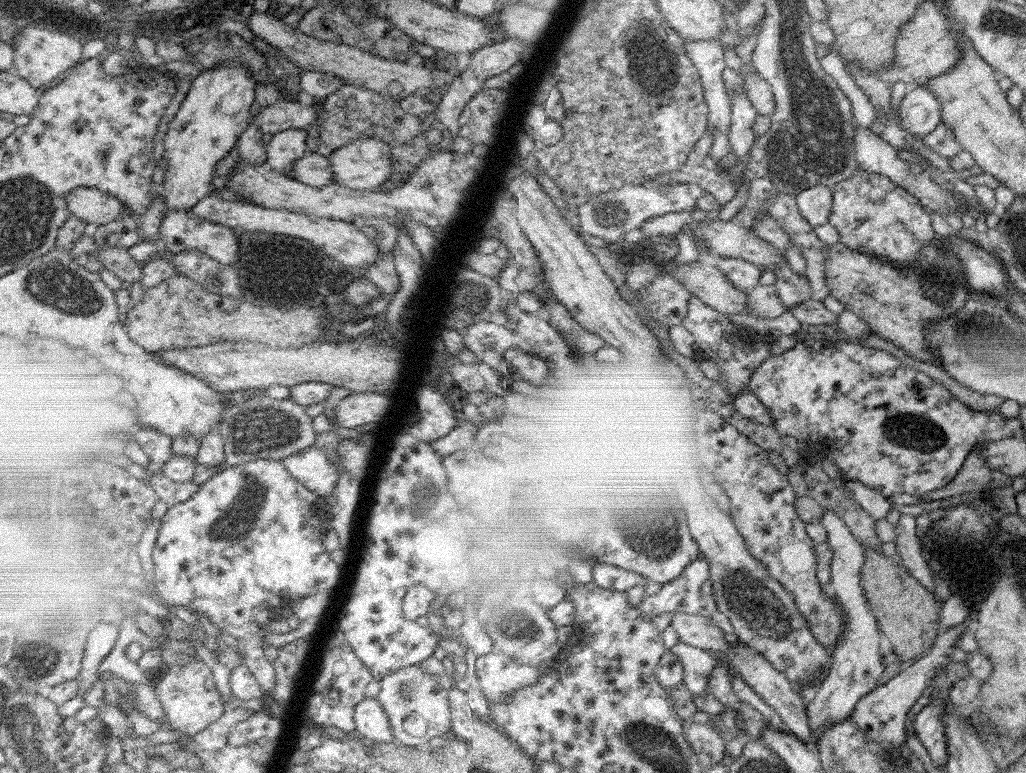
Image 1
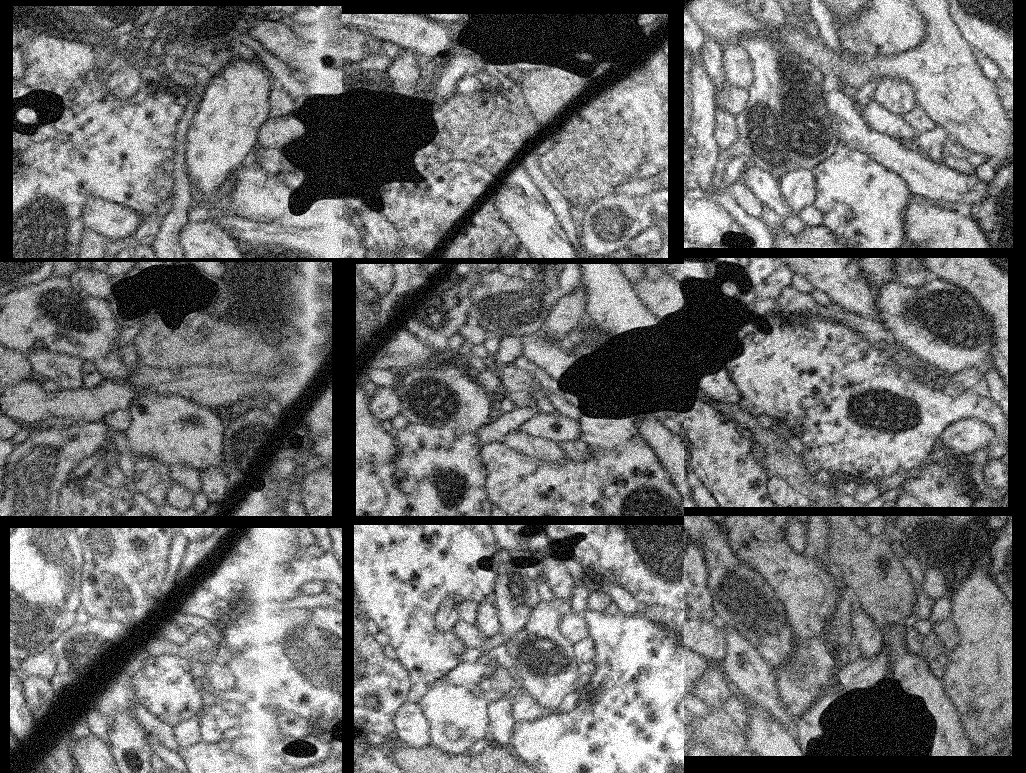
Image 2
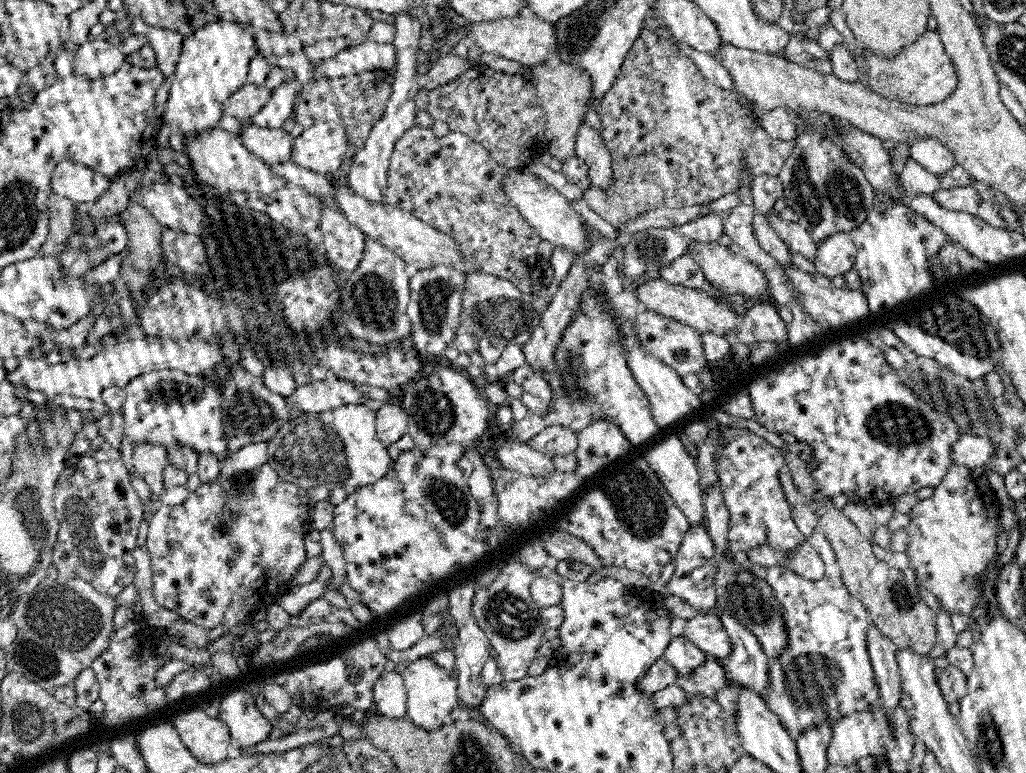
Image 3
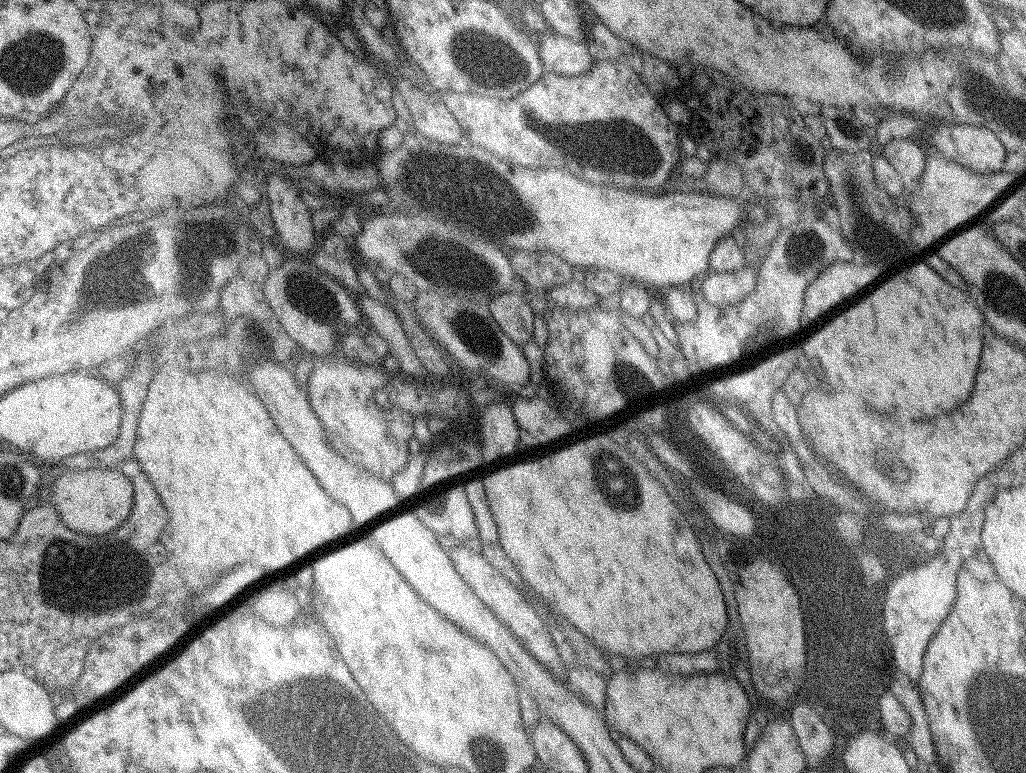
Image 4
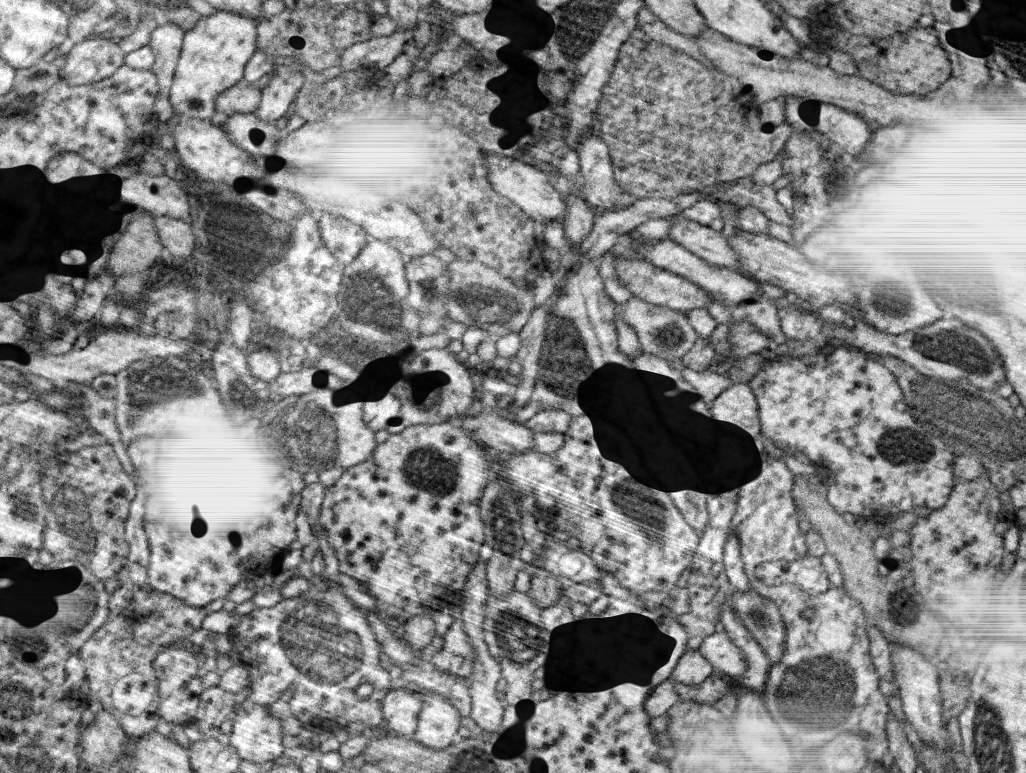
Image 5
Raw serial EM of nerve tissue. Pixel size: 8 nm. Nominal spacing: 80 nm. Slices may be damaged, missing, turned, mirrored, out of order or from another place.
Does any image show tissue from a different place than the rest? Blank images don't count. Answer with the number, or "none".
4

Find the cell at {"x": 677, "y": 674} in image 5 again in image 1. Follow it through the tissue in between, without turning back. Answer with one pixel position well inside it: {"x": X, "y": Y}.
{"x": 697, "y": 663}

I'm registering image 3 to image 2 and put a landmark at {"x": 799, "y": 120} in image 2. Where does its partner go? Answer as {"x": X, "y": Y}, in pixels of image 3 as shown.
{"x": 838, "y": 176}

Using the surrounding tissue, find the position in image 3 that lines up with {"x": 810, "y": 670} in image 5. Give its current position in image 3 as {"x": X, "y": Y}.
{"x": 804, "y": 658}

